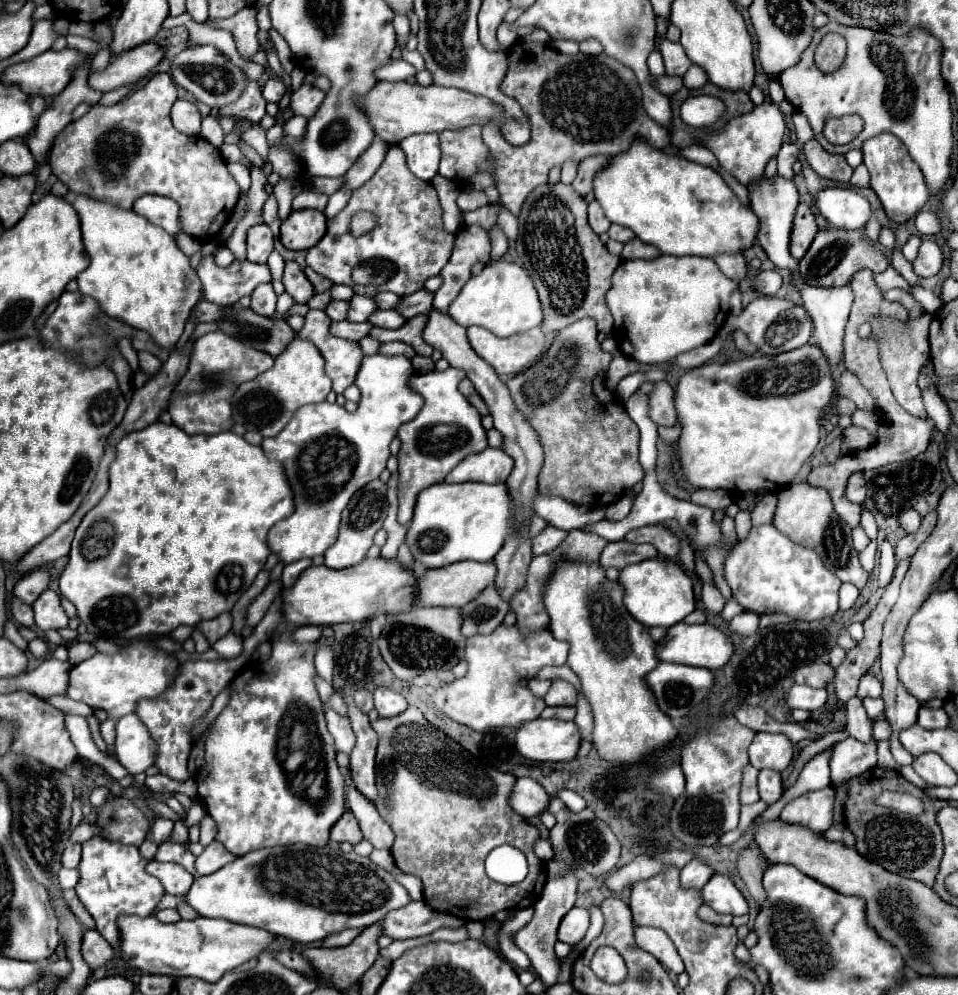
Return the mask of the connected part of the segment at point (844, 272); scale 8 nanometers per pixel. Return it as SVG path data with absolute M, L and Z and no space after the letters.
M821 228L817 232L811 248L799 262L799 272L801 272L801 278L809 284L843 286L861 268L869 268L875 274L883 272L887 266L889 266L887 254L883 254L877 244L871 244L867 240L867 236L863 234L863 230L847 232L841 228Z

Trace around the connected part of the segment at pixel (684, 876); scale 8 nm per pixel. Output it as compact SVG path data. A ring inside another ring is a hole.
M693 858L685 868L681 868L681 886L701 890L711 876L713 876L713 870L703 860Z

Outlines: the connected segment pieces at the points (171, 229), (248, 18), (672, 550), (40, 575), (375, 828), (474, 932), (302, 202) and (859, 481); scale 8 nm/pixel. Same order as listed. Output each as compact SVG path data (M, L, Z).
M145 194L141 198L135 200L133 210L141 216L145 216L151 224L161 226L163 230L167 230L171 236L175 236L177 232L181 232L181 224L179 224L179 208L173 200L165 198L165 196L153 196L153 194Z
M245 6L241 8L235 16L221 20L219 28L225 28L233 34L237 50L243 58L251 58L251 54L255 54L259 50L259 26L257 26L257 8L255 6Z
M653 524L653 526L643 526L639 530L631 530L625 536L627 542L639 544L639 542L649 542L653 544L665 558L677 558L679 554L679 538L673 534L673 530L661 526L661 524Z
M33 570L17 582L13 594L25 604L33 604L39 598L39 594L47 588L47 582L49 582L49 574L45 570Z
M351 786L347 790L347 806L355 814L357 822L361 824L363 836L375 848L391 848L393 846L395 836L393 836L393 830L389 828L389 824L385 824L385 820L377 812L377 808Z
M467 921L466 928L471 939L484 941L484 924L481 921Z
M301 192L299 196L293 198L293 210L305 210L305 208L313 208L313 210L325 210L327 206L327 196L319 194L319 192Z
M857 472L849 478L849 484L847 484L847 498L851 502L857 502L857 504L863 504L865 500L865 492L867 492L867 486L865 486L865 480L863 480L863 474Z

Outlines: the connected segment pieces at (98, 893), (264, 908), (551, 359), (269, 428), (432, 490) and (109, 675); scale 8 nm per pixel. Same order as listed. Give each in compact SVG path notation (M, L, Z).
M93 836L83 844L83 858L77 866L79 870L79 882L75 886L75 892L87 912L93 916L97 924L97 932L115 948L119 954L121 946L121 932L117 926L117 918L121 914L133 914L133 916L149 916L165 890L161 888L161 882L145 872L147 860L139 854L139 848L125 846L117 842L103 840L101 836Z
M301 844L263 848L239 856L221 870L209 876L199 876L185 894L185 900L203 918L223 918L237 924L267 928L269 932L277 932L277 936L285 936L301 944L323 940L343 928L367 928L377 920L383 920L387 912L411 902L407 890L369 858L361 858L355 852L345 854L329 846L315 848Z
M583 318L559 330L553 344L545 356L537 360L537 364L507 380L507 388L517 410L535 428L543 446L545 460L539 474L543 494L555 494L573 504L595 508L611 504L613 500L621 498L623 490L643 480L645 470L639 464L639 428L629 418L619 398L615 398L615 394L605 386L605 374L611 358L613 356L609 352L601 350L595 320Z
M293 340L281 356L275 358L275 366L269 372L263 372L251 382L243 382L235 392L233 400L233 418L249 430L257 430L263 438L277 436L291 416L305 404L317 404L327 398L331 392L331 380L325 376L325 360L313 344L305 340Z
M439 482L419 494L405 542L415 560L427 568L441 568L461 560L487 562L495 558L509 536L517 536L513 526L513 498L507 484Z
M137 640L137 642L127 644L117 654L97 652L95 656L75 664L71 668L67 696L73 700L85 702L91 708L101 708L109 712L109 720L101 724L101 736L107 743L108 754L115 756L115 728L113 728L115 720L131 714L135 710L137 700L159 696L169 686L173 676L177 676L177 672L179 672L179 662L175 660L175 656L151 646L145 640Z

